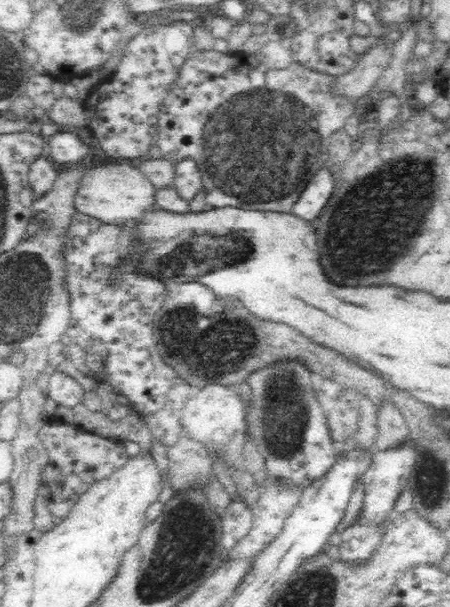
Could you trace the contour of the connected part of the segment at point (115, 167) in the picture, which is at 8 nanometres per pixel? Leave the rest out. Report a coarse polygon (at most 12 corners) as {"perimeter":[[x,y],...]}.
{"perimeter":[[136,162],[88,166],[74,202],[105,224],[143,221],[158,189]]}

